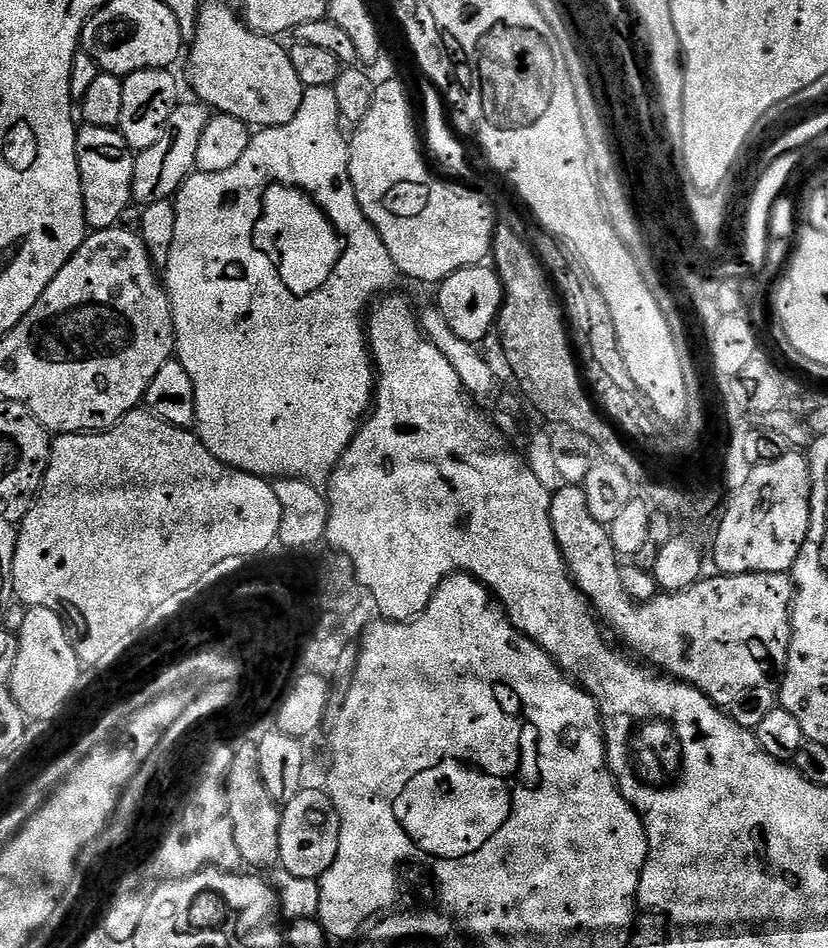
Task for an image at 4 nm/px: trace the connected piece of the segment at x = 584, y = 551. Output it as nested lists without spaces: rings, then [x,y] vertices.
[[[565,483],[561,487],[552,492],[550,506],[550,522],[554,526],[554,538],[560,553],[568,563],[568,570],[577,588],[592,605],[595,615],[609,629],[612,627],[633,648],[633,653],[641,652],[645,661],[653,660],[648,662],[661,664],[656,666],[666,670],[673,680],[691,684],[721,706],[738,702],[746,690],[763,688],[781,679],[784,667],[788,665],[788,647],[792,645],[792,602],[796,595],[796,586],[789,573],[747,572],[737,576],[712,574],[712,577],[701,578],[687,592],[660,594],[656,599],[640,604],[630,598],[622,586],[621,561],[612,545],[608,528],[598,522],[594,514],[590,514],[583,487],[579,483]]]

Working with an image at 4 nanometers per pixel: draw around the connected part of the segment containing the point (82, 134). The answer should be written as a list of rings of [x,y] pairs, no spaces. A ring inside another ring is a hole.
[[[84,124],[76,133],[78,174],[82,182],[84,217],[89,229],[115,228],[133,203],[132,183],[137,153],[128,145],[126,138],[115,128]]]

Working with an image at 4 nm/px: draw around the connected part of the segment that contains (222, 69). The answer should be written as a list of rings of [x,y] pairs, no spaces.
[[[205,3],[200,10],[200,21],[196,24],[196,36],[190,41],[192,57],[188,60],[192,67],[195,99],[217,113],[225,112],[234,118],[242,118],[242,122],[256,130],[286,126],[286,122],[290,122],[298,114],[298,106],[302,106],[305,87],[290,63],[288,48],[280,45],[280,42],[279,39],[260,35],[248,27],[238,15],[237,9],[235,12],[224,4]]]

